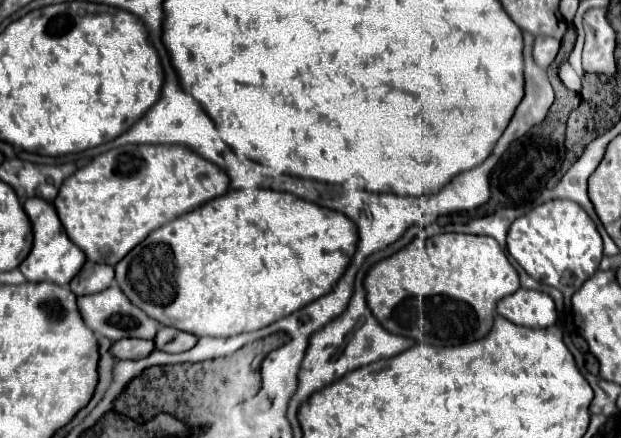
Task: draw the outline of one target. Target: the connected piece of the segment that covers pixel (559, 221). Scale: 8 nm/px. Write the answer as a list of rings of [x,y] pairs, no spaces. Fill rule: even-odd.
[[[563,199],[547,201],[531,209],[529,213],[521,215],[519,219],[515,219],[507,235],[507,249],[533,279],[557,287],[565,295],[565,301],[569,301],[573,291],[577,291],[577,287],[581,287],[581,283],[585,283],[597,271],[603,257],[603,241],[593,219],[577,203],[563,201]]]

